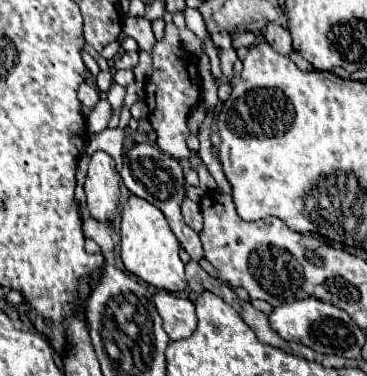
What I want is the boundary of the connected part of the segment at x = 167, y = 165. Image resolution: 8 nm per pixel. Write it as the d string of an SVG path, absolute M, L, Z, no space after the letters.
M143 142L143 144L135 144L123 158L123 170L121 170L121 178L125 182L125 186L139 198L145 198L147 202L151 202L153 206L157 206L167 222L171 232L175 234L175 238L181 242L181 246L185 248L185 252L191 256L191 260L199 260L203 258L203 248L201 248L201 240L199 236L183 222L183 214L181 214L181 204L185 198L185 178L183 178L183 170L181 164L171 158L169 154L163 154L163 150Z

